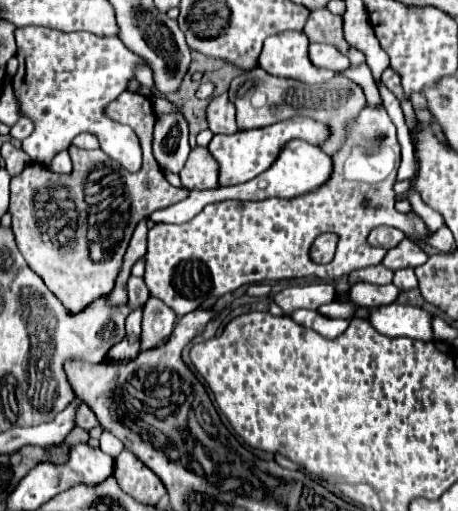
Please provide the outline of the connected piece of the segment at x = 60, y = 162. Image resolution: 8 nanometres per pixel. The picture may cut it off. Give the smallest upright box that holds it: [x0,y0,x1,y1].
[49,151,71,173]

